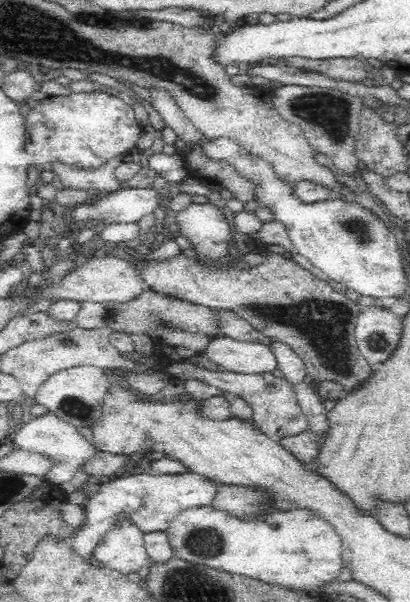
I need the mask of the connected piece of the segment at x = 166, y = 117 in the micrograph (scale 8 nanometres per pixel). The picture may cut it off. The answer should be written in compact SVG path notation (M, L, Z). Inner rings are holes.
M151 85L147 89L151 92L153 109L161 116L165 125L171 127L178 137L189 143L188 148L195 148L199 132L192 127L190 120L183 114L181 107L171 97L171 94L158 85Z

